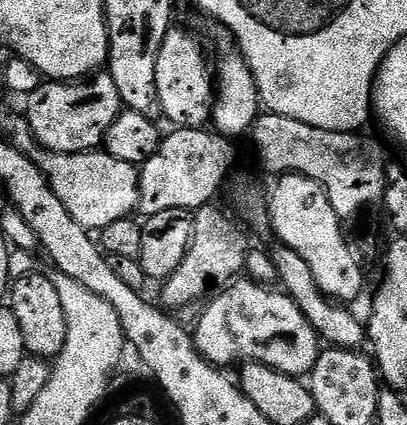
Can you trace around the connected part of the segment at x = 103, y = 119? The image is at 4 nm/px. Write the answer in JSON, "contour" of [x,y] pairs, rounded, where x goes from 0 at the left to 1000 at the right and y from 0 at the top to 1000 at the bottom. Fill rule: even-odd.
{"contour":[[[241,169],[219,188],[184,188],[174,195],[106,191],[103,202],[88,207],[88,216],[71,221],[61,240],[59,275],[76,311],[84,313],[84,327],[113,351],[150,362],[209,362],[238,355],[260,332],[265,301],[275,301],[275,292],[300,271],[305,256],[295,235],[295,216],[285,216],[285,198],[275,191],[268,169]]]}

